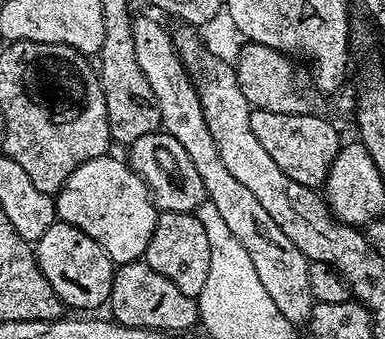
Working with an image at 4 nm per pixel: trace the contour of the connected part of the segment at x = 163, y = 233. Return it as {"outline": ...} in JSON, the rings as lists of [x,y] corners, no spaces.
{"outline":[[[160,212],[155,219],[145,260],[157,275],[165,275],[165,279],[174,283],[183,294],[198,299],[205,287],[205,279],[209,279],[209,238],[205,235],[205,227],[201,227],[199,216]]]}

